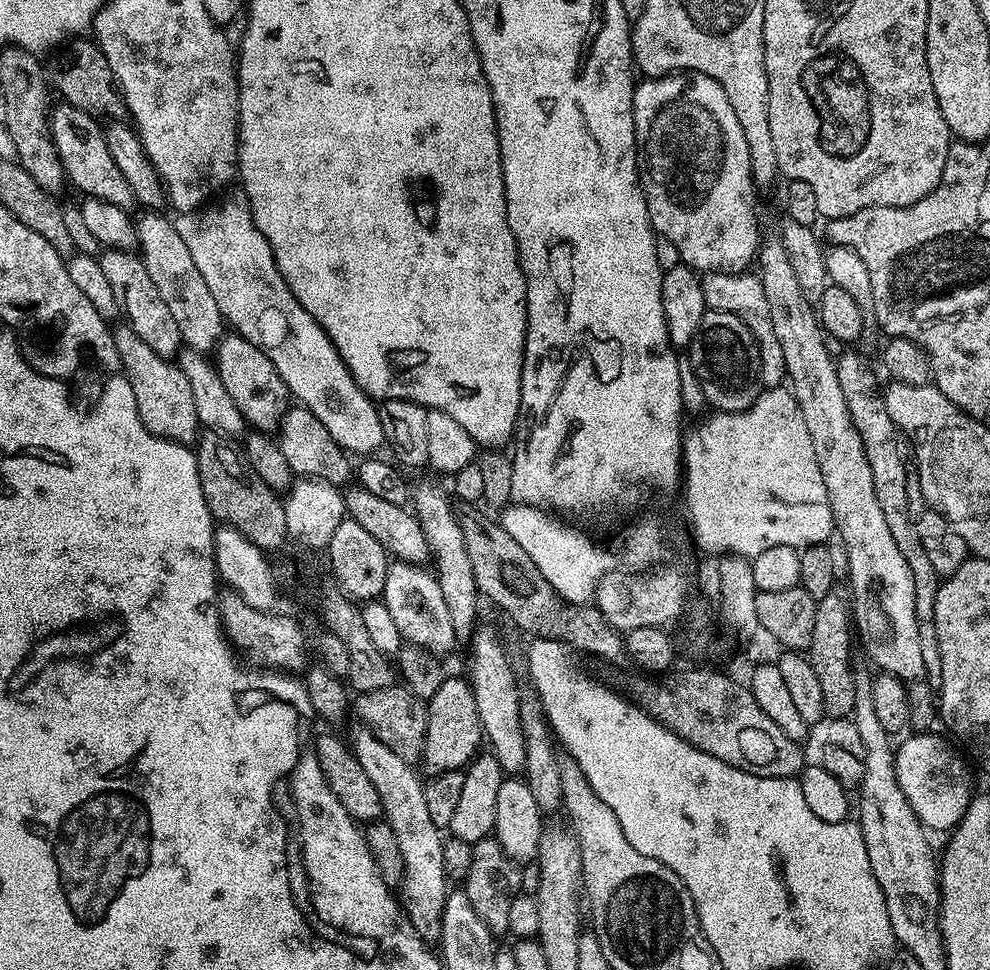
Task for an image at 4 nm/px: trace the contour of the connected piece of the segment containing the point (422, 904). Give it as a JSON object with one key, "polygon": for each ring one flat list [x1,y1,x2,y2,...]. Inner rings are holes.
{"polygon":[[357,727,350,739,352,753,362,762,362,770,370,777,370,782,378,790,384,806,383,819,394,830,398,846,402,849,404,882,398,889,404,912,416,928,416,933,425,941,432,942,440,935,442,910,450,891,448,876,444,873,444,840,442,829,434,826,426,807,425,785,416,777,416,768,402,762,386,742,382,742,369,728]]}

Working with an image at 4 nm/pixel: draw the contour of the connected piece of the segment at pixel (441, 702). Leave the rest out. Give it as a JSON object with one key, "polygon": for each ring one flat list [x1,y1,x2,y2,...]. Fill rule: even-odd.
{"polygon":[[449,675,426,703,428,722,422,764,432,774,463,769,481,751,480,740,482,744,485,739,484,727,478,718,478,702,474,702,471,684,463,675]]}

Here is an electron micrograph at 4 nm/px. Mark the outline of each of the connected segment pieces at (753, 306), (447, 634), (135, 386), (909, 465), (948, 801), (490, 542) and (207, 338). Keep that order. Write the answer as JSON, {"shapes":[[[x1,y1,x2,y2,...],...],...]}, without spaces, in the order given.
{"shapes":[[[705,272,700,276,702,298,705,309,713,312,729,312,742,322,754,334,754,342,758,346,760,359,760,383,764,388,779,388,785,383,788,371,786,357,782,354,782,346,774,334,774,322,770,318,770,302,766,302,766,290,762,290,759,275,746,272]],[[391,561,380,598,407,643,422,646,436,655,444,656,457,644,458,638,454,634,454,625,437,577,426,569,428,568,419,564]],[[127,324,113,329,115,346,118,349,121,371,130,382,135,402,138,403,139,417,155,436,177,440,180,443,193,443,200,432,196,405,188,377,177,363,154,353,142,341,134,329]],[[844,350,841,356,835,357,838,383,842,386,842,394,846,398,846,406,850,410,850,418,854,422,854,430,860,432,860,437,864,443,866,458,874,476,874,494,878,496,878,506,882,508,882,514,886,516,886,526,890,526,890,535,894,538,898,550,902,552,902,558,908,563,910,574,914,580,914,610,918,620,918,639,922,642,922,662,926,662,928,683,932,685,933,689,938,690,942,686,942,654,938,651,938,634,934,630,934,598,936,591,940,588,940,580,934,567,930,566,929,559,926,558,926,553,922,548,922,539,918,538,918,520,926,509,926,505,920,489,918,466,916,465,912,441,905,437,904,431,897,426,894,418,890,418,890,410,886,410,882,384,876,381,876,376,872,373,867,362,858,353,848,351,852,350]],[[914,734,897,745,895,754,898,784,920,823,931,831,948,832,955,828,965,816,974,795,969,761,936,734]],[[476,516,459,517,466,550,473,567,476,591,496,608,506,612,524,632,536,638,549,638,568,643,573,649,593,652,608,664,629,663,624,636,610,627,594,606,569,606,556,595,530,562,530,556,499,523,484,525]],[[148,210,143,214,145,216,141,220,135,221,138,255,143,260,150,279,154,281,154,286,158,286,158,294,162,294,170,314,174,314,181,341,195,351,211,353,226,332,226,321,218,310,218,302,214,302,214,294,210,294,194,257,178,234,175,223,160,216,164,214,156,210]]]}

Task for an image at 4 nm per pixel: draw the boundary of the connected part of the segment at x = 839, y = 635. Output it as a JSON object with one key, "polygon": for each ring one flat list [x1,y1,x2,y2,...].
{"polygon":[[833,590,821,600,816,601,814,614,814,642,806,649,810,666,814,666,814,675,818,678,822,690,822,706,828,718,848,718,854,710,854,678,852,668,852,640,854,644,854,612,850,600,840,590]]}

